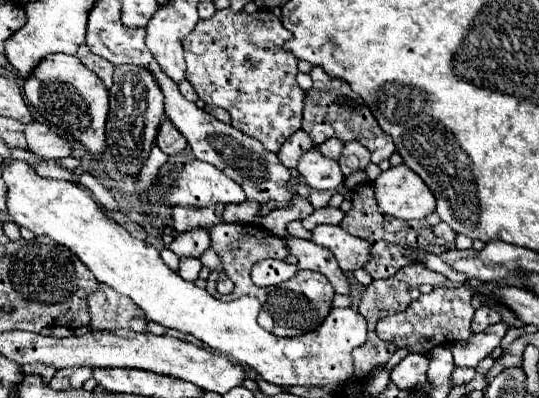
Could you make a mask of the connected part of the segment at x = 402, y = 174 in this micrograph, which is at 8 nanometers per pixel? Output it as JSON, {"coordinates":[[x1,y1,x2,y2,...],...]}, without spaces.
{"coordinates":[[404,164,384,170,374,182,378,208,400,220,418,220,434,212,434,196]]}

